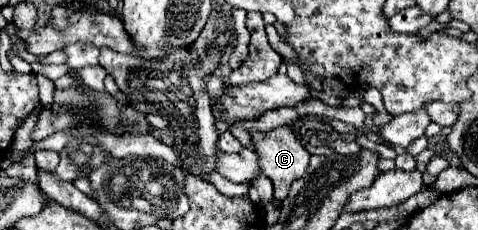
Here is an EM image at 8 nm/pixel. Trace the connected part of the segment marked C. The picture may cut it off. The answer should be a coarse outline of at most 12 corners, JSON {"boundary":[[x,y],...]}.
{"boundary":[[288,126],[254,132],[254,150],[282,202],[310,152]]}

